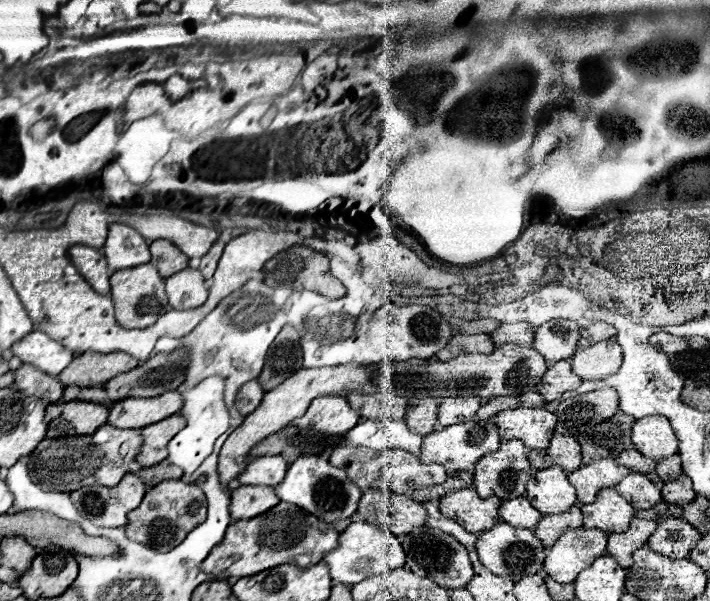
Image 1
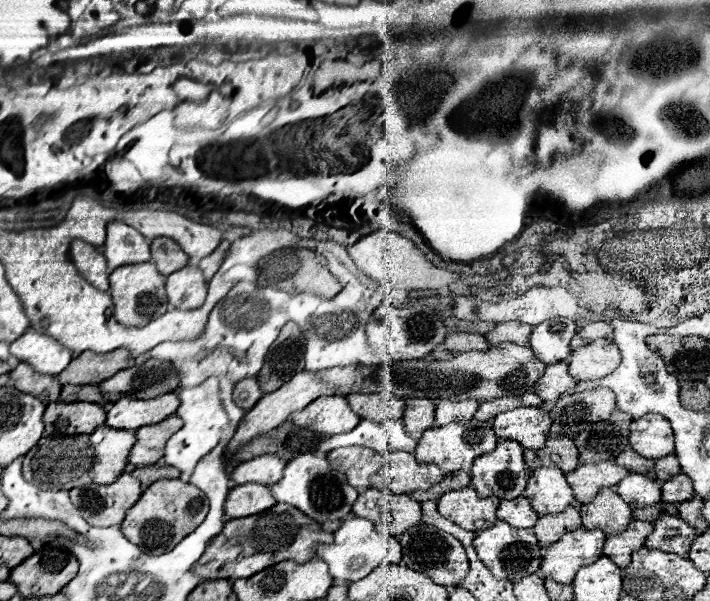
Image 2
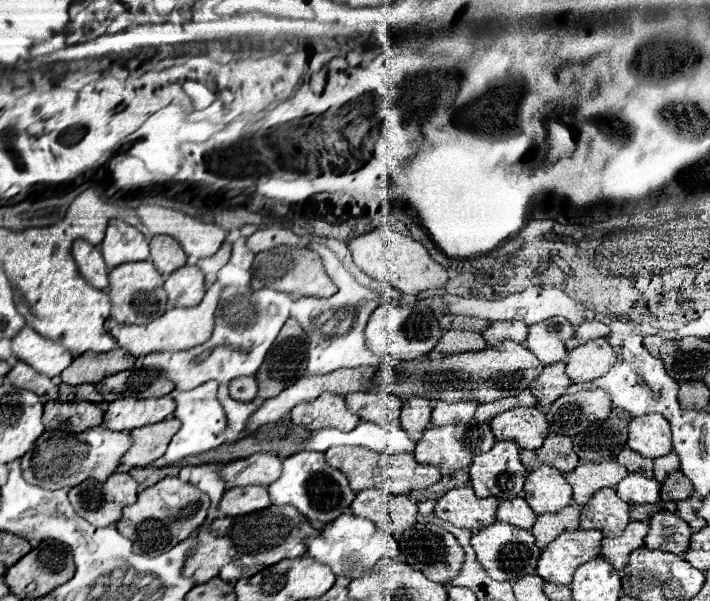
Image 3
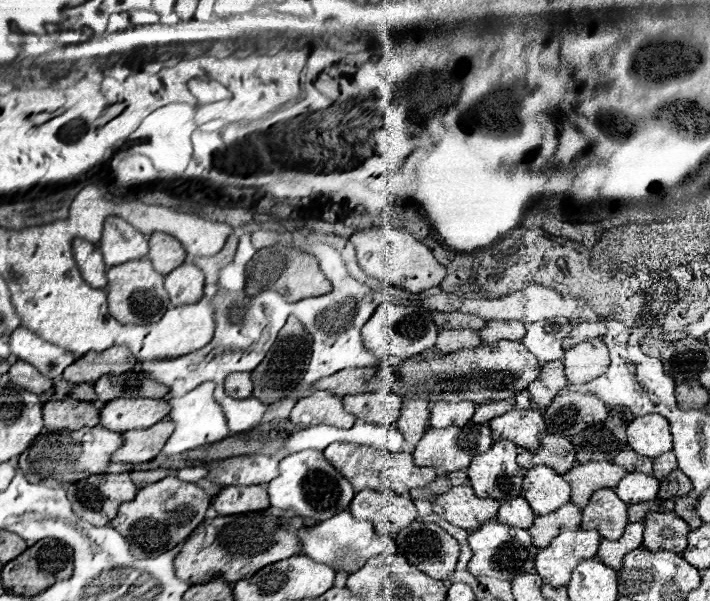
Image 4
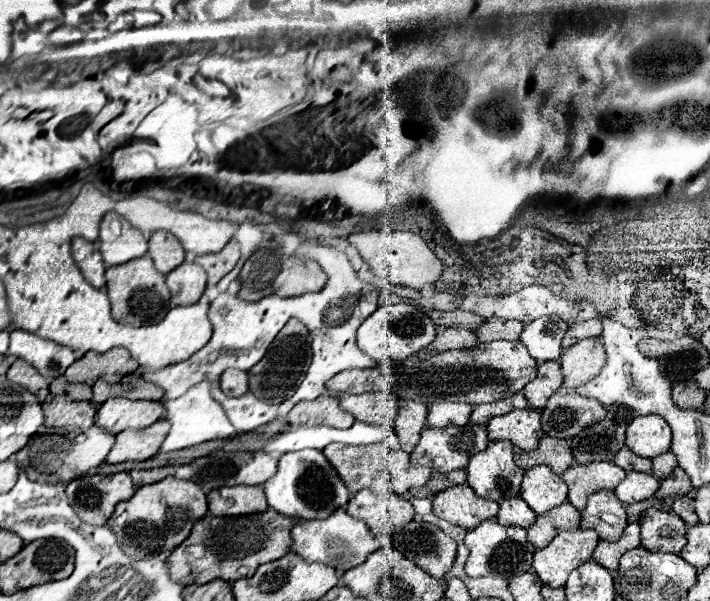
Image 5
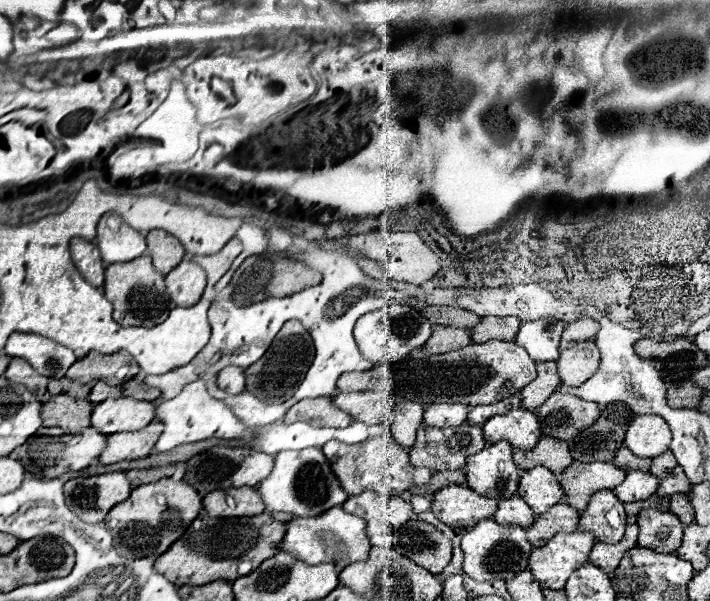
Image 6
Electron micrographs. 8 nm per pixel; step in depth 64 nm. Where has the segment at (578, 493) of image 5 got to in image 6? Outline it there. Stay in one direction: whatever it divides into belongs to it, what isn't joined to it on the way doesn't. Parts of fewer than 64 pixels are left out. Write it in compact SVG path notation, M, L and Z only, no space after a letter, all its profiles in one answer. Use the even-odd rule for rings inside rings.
M574 462L560 474L560 484L566 492L566 502L578 512L588 506L588 494L596 494L600 486L618 486L626 472L610 462Z

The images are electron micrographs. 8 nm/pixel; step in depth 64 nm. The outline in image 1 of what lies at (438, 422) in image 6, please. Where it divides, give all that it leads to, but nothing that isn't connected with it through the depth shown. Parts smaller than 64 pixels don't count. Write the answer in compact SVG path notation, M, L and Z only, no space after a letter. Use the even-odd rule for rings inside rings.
M440 398L440 410L438 410L438 422L442 426L468 422L468 418L476 416L476 410L480 408L480 398Z

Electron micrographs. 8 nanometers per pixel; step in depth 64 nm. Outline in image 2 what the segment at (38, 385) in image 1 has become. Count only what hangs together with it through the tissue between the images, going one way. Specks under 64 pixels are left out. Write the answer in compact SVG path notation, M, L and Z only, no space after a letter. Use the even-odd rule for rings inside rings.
M22 362L10 372L10 378L14 380L14 386L22 392L28 392L36 398L40 398L44 404L56 402L60 396L60 382L56 378L46 374L36 374L32 366L24 366Z

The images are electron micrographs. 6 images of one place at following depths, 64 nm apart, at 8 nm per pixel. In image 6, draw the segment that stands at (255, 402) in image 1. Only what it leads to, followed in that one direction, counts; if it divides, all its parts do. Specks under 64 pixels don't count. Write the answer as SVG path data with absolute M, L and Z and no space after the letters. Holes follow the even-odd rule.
M228 366L218 374L218 386L228 394L240 394L246 390L244 370L238 366Z

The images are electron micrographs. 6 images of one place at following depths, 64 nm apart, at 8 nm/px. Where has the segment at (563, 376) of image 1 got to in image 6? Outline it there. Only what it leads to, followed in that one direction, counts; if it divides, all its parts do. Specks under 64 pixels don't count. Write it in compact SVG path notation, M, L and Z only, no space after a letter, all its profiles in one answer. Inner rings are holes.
M538 362L538 376L520 390L524 408L534 410L536 406L542 406L546 398L560 386L560 382L556 362Z

